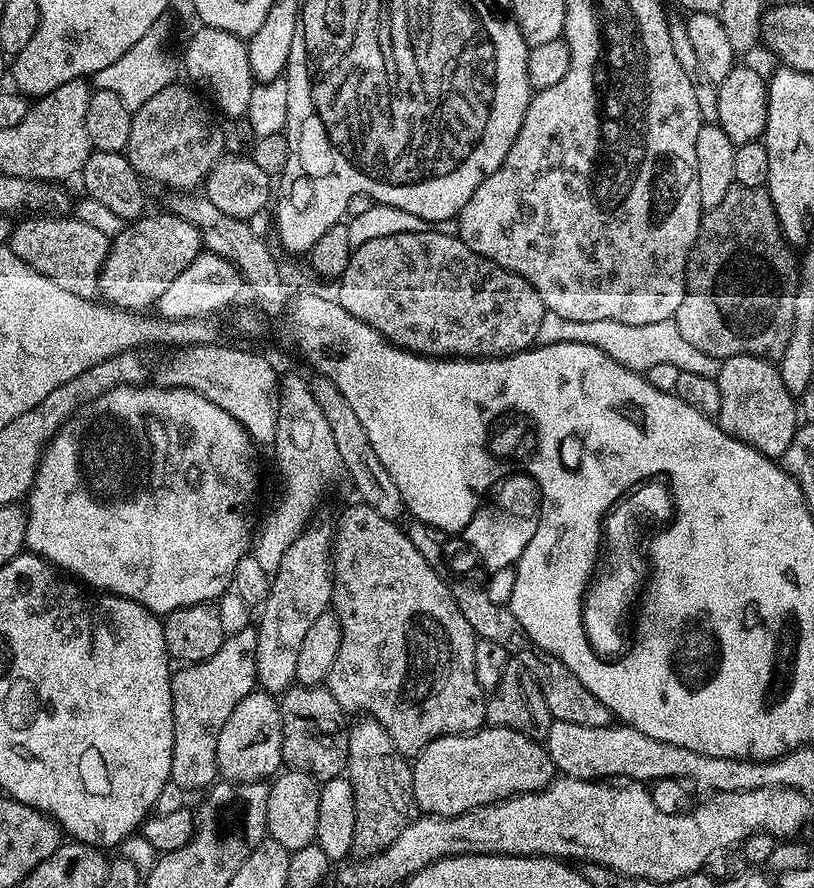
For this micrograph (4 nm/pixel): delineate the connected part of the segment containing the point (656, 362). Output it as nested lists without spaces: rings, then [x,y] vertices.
[[[545,311],[542,326],[538,326],[536,344],[557,344],[558,342],[582,342],[590,346],[598,346],[614,362],[632,369],[633,372],[647,373],[650,366],[662,366],[662,362],[670,362],[670,366],[678,366],[680,372],[690,374],[706,374],[717,376],[721,361],[710,354],[702,354],[682,338],[675,319],[662,322],[650,322],[646,326],[626,326],[626,322],[599,320],[598,322],[574,322],[571,318],[562,318],[562,314]]]

